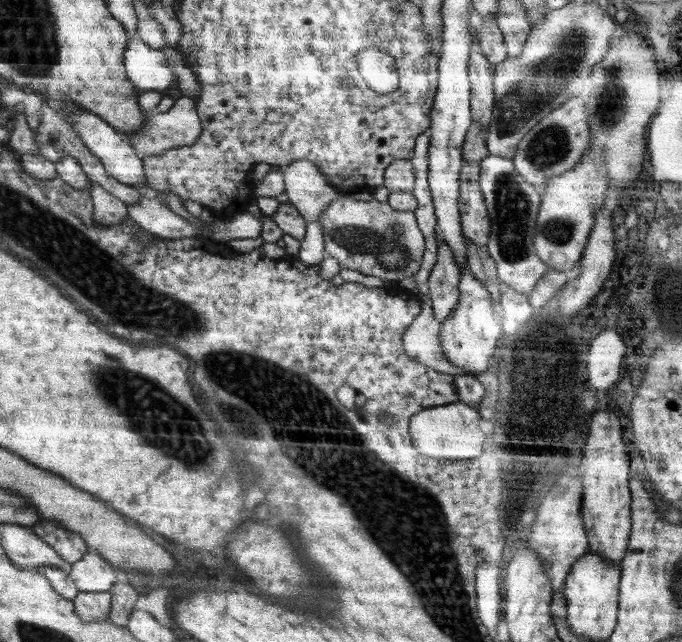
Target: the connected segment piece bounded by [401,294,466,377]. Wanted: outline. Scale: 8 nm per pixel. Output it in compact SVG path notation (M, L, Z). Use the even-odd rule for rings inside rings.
M420 295L421 311L403 334L402 348L410 359L453 377L466 374L463 368L454 366L443 357L439 333L441 324L433 317L429 295Z

